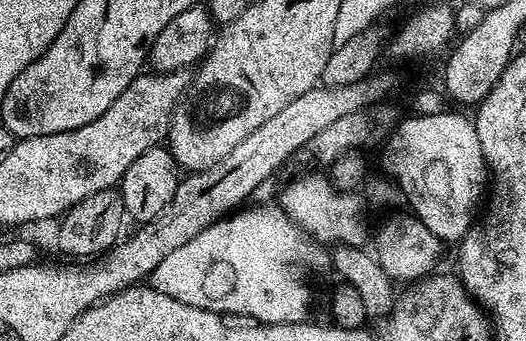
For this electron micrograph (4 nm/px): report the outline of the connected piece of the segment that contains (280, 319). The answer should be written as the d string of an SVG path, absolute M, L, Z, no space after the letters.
M257 205L254 211L238 210L212 223L199 237L191 237L187 245L163 257L151 276L151 285L183 305L217 311L220 315L246 315L259 323L304 323L313 307L312 283L317 279L317 267L326 266L327 255L284 211L273 205Z

